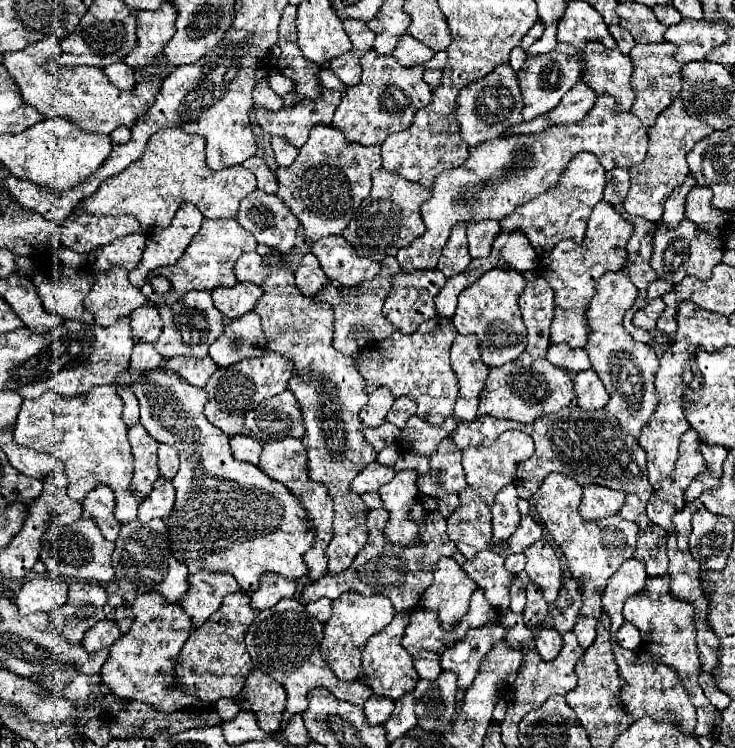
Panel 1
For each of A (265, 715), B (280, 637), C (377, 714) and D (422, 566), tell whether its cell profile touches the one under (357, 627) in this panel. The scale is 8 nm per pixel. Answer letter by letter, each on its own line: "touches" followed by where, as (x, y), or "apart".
A: apart
B: touches (328, 665)
C: apart
D: touches (368, 595)

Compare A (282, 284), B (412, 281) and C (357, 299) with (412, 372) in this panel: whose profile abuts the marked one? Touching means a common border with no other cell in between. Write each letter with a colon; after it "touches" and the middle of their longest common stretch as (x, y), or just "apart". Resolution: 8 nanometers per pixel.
A: touches (364, 381)
B: touches (418, 328)
C: touches (381, 339)

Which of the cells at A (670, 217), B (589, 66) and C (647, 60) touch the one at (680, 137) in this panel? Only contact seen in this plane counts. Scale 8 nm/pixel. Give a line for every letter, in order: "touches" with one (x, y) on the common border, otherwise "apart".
A: touches (670, 195)
B: apart
C: touches (661, 113)

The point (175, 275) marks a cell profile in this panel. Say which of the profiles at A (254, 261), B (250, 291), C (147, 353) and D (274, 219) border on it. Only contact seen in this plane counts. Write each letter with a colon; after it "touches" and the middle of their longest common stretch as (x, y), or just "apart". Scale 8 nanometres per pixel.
A: touches (236, 262)
B: touches (224, 285)
C: apart
D: touches (246, 230)

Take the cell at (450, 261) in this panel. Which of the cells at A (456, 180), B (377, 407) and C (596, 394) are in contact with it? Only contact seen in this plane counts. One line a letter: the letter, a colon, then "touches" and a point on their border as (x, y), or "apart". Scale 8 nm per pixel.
A: touches (446, 242)
B: apart
C: apart

